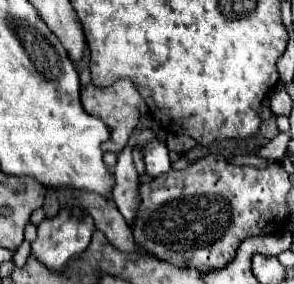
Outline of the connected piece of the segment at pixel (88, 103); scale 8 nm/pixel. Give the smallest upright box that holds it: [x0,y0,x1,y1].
[82,78,146,152]

